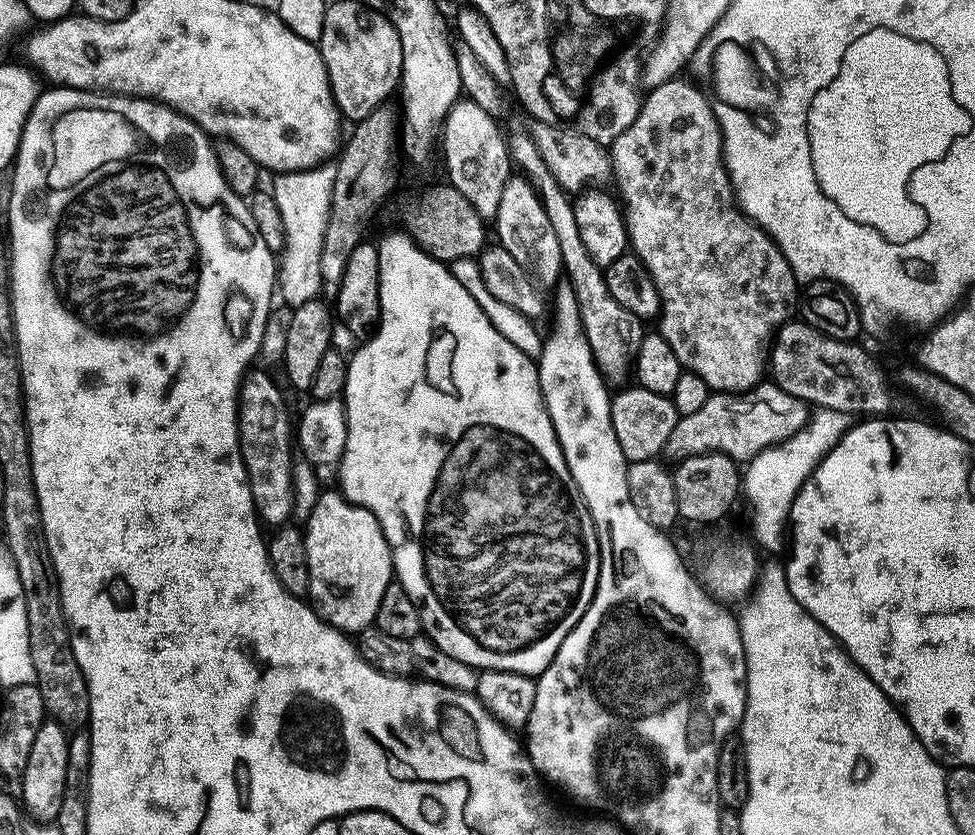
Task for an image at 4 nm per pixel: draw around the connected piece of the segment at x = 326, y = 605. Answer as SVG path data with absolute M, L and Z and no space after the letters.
M324 490L319 493L317 502L306 519L306 526L308 528L303 529L303 534L310 570L308 596L316 611L327 624L332 624L345 634L359 634L364 629L373 627L378 614L378 602L382 602L386 586L394 580L392 551L388 548L380 523L370 510L348 500L339 491Z

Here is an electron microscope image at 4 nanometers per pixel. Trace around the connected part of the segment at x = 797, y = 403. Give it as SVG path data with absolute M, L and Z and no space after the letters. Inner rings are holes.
M761 382L748 392L712 392L705 404L694 414L686 414L677 419L674 430L668 439L667 455L679 462L688 456L697 456L707 452L721 452L737 462L753 460L759 452L773 448L776 444L798 434L810 422L810 408L804 401L786 394L776 384Z

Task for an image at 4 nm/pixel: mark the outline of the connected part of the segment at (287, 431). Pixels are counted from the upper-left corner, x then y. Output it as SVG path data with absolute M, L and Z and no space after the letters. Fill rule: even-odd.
M252 370L247 373L238 397L240 453L244 459L248 481L252 487L252 501L256 507L257 517L265 525L284 526L293 519L293 508L295 506L294 459L292 460L292 452L294 456L294 424L293 421L292 424L288 421L288 408L284 405L284 396L280 393L279 386L266 373L256 371Z

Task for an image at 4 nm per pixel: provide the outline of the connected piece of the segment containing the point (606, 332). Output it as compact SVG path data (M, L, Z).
M578 233L568 244L563 244L562 262L564 263L563 275L571 282L574 294L578 298L584 339L586 347L592 352L593 362L600 369L600 375L609 381L622 379L627 372L629 375L633 367L636 351L646 334L645 325L637 316L618 306L618 302L614 302L614 294L610 294L606 286L604 273L586 250L586 242L582 242L581 233Z

